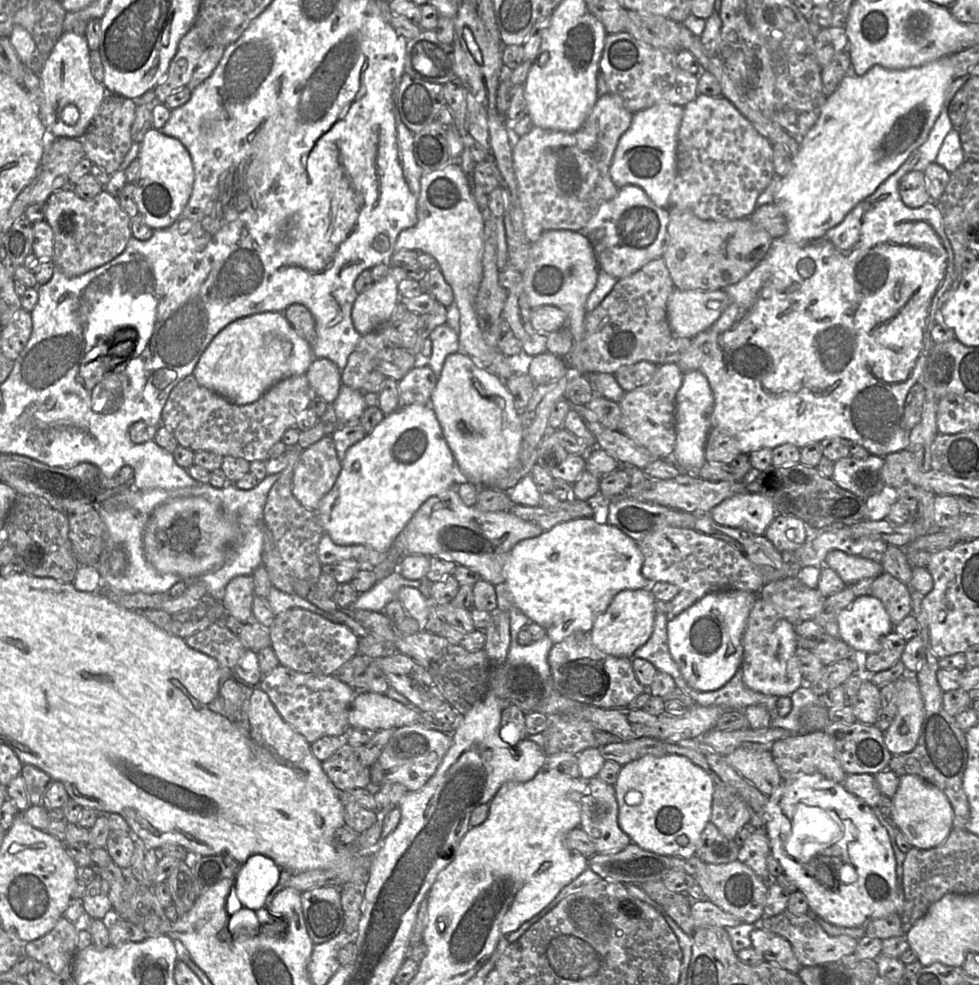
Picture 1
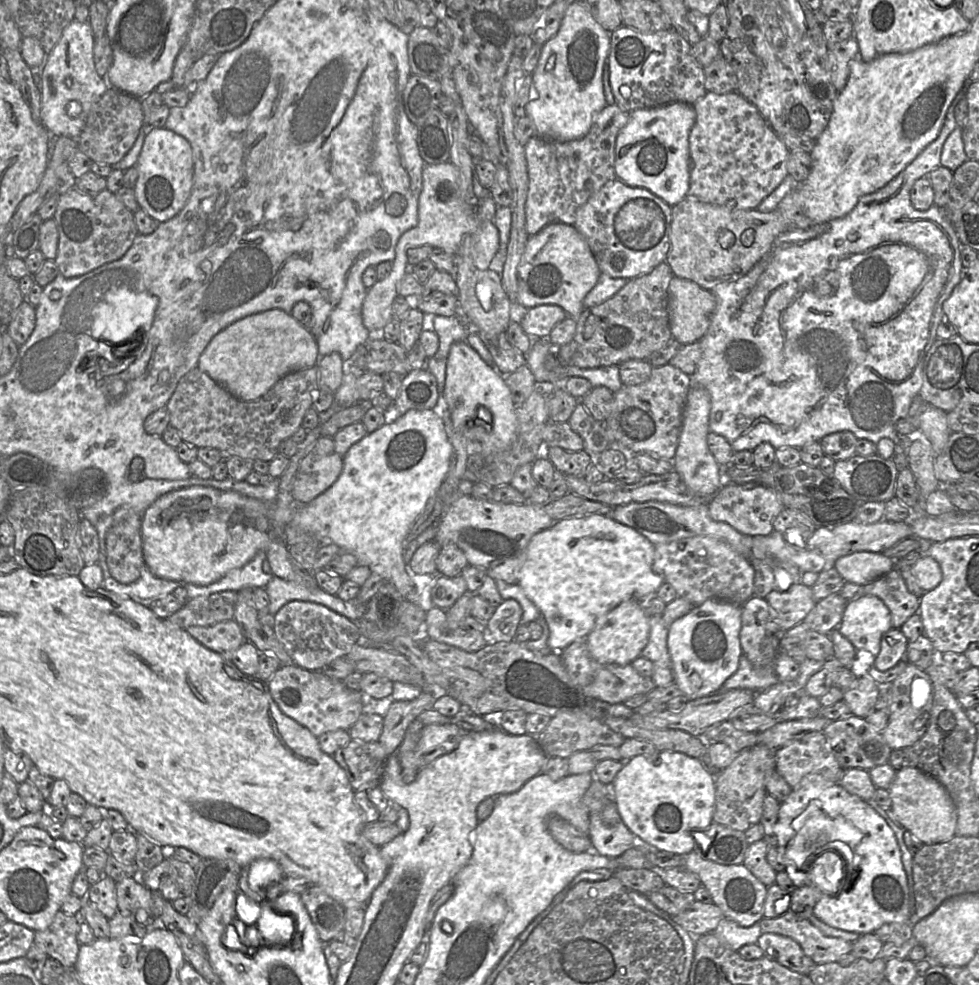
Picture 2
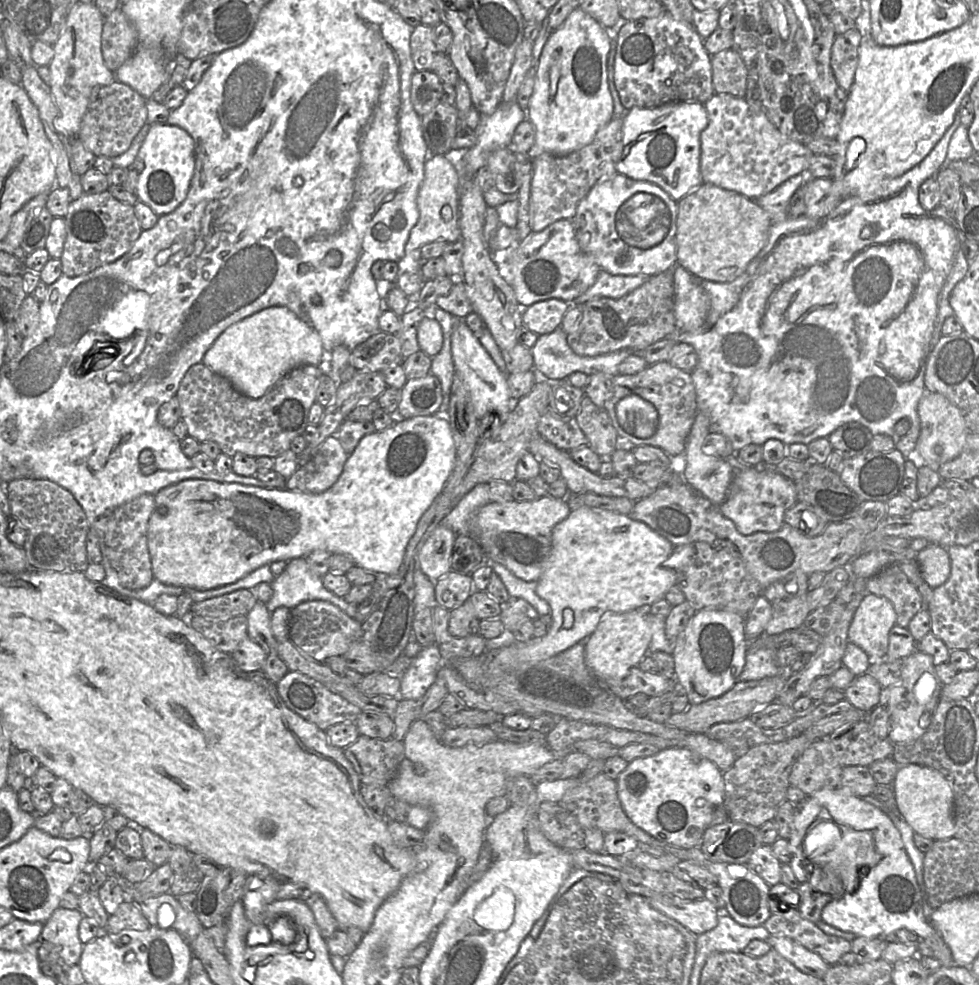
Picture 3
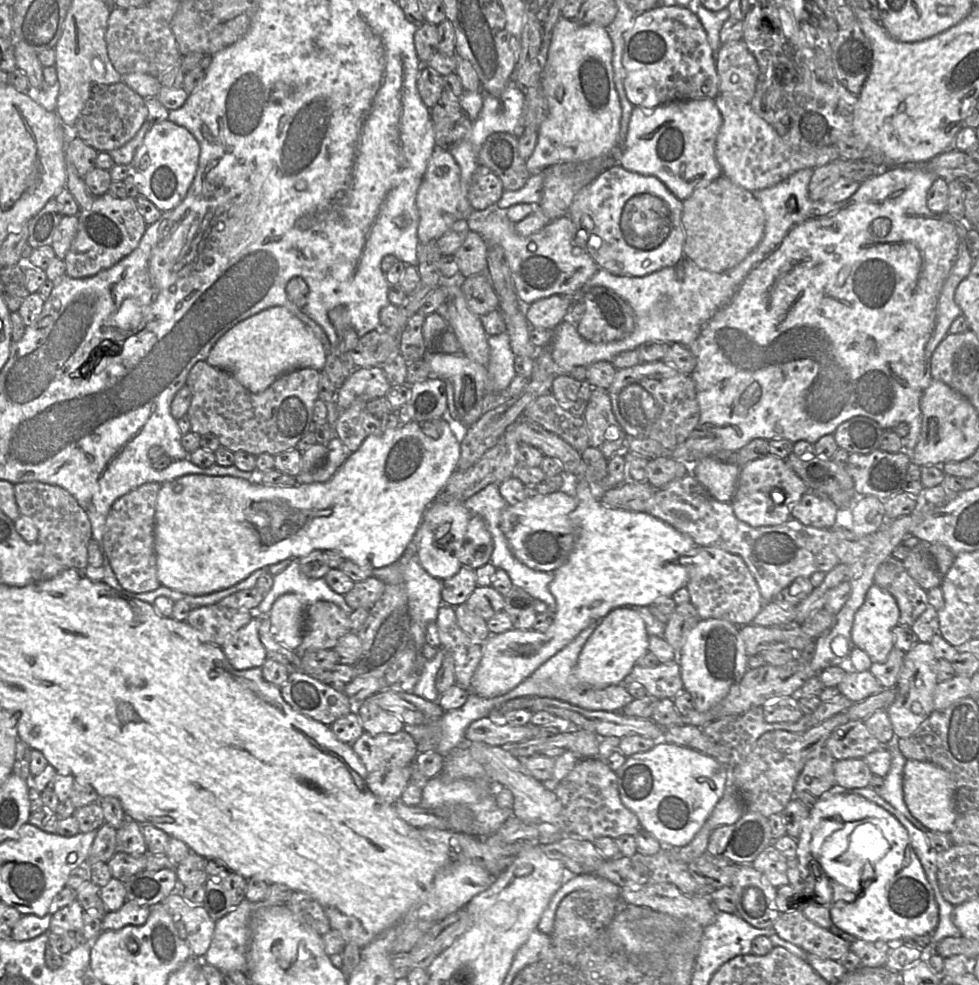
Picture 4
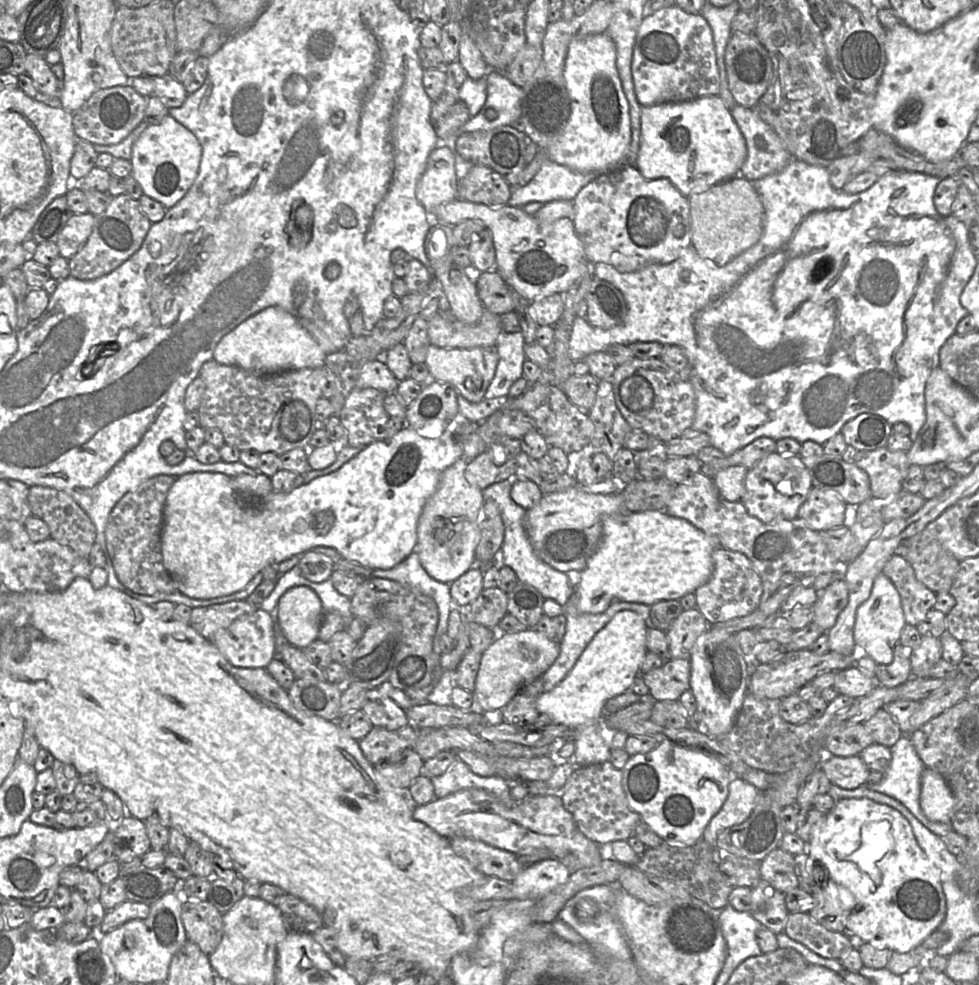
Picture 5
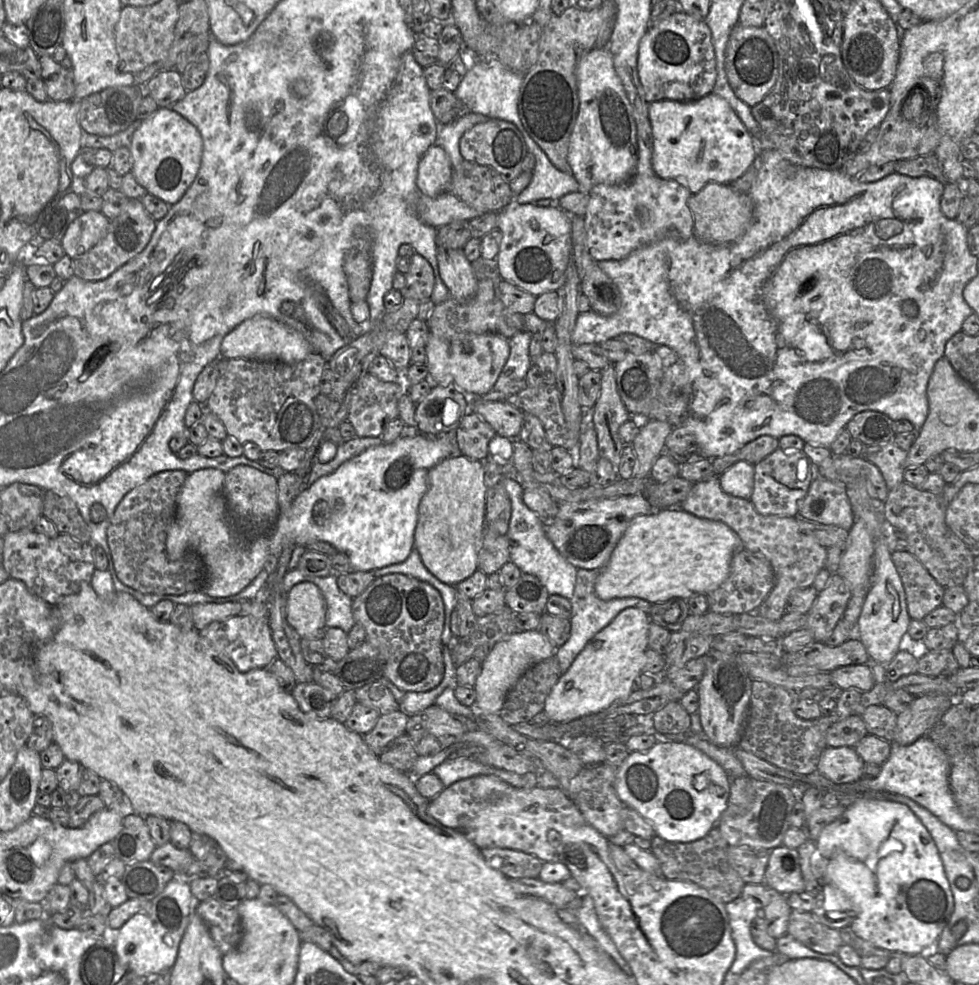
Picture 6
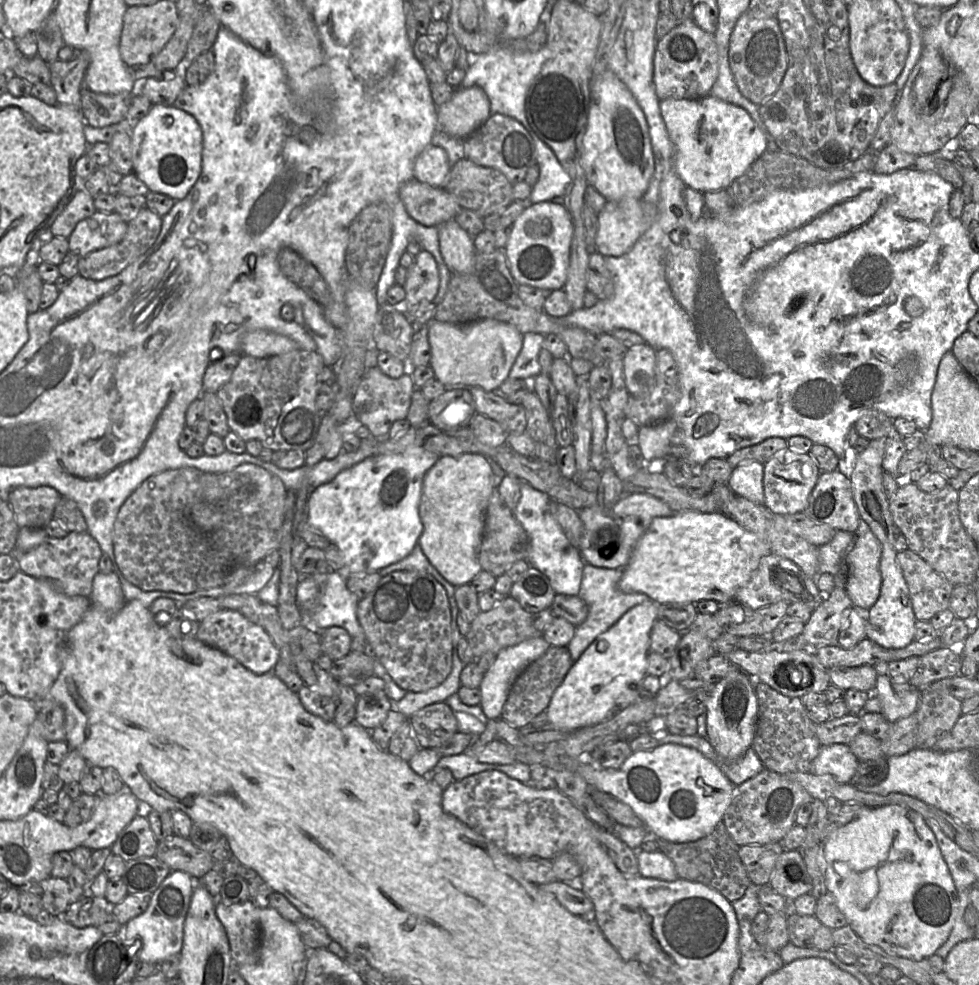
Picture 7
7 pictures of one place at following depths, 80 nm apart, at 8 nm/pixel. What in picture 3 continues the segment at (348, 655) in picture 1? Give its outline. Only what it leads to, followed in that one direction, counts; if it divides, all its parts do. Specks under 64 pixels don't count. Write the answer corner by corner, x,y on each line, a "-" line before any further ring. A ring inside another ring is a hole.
306,601
291,609
289,639
299,651
322,662
328,657
343,656
355,641
361,640
361,623
329,602

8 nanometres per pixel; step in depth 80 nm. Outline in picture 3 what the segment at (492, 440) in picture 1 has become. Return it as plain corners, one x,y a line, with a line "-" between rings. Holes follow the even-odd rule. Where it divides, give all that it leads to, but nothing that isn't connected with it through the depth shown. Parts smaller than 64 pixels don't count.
463,319
457,321
451,336
451,355
454,374
468,390
476,418
481,420
485,414
494,413
498,416
500,425
503,424
513,410
514,401
517,400
510,394
506,375
499,370

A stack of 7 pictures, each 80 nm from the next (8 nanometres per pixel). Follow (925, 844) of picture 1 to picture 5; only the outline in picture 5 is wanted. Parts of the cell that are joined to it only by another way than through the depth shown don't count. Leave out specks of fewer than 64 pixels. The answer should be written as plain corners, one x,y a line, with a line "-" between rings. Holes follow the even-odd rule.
926,767
921,774
920,807
933,822
951,824
954,795
944,778

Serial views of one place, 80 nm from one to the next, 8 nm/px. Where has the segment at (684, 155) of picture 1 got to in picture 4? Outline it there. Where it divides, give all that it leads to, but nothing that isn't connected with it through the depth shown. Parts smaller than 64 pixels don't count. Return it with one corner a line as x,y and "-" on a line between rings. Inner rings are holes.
719,94
714,101
723,118
715,145
715,157
722,169
722,176
749,191
774,186
800,169
814,169
839,158
835,146
792,148
753,110
750,103
724,94

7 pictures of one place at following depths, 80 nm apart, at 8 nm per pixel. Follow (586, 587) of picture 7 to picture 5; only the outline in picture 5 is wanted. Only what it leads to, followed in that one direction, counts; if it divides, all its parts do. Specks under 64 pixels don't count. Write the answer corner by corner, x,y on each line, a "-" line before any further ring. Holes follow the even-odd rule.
573,591
571,598
564,606
566,633
560,643
560,653
552,665
541,675
543,692
546,693
551,691
565,678
595,634
601,630
615,616
616,613
622,610
632,610
637,612
649,624
650,608
650,606
641,603
615,602
602,613
584,614
580,613
576,606
576,599

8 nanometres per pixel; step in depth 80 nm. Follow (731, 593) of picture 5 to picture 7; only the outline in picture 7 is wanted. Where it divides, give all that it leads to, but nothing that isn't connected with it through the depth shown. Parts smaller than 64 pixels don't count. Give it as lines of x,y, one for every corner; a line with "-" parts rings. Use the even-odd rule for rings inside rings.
769,554
760,559
750,580
737,590
734,600
755,611
779,601
785,601
789,604
804,602
815,608
823,598
824,595
819,591
814,578
807,576
793,561

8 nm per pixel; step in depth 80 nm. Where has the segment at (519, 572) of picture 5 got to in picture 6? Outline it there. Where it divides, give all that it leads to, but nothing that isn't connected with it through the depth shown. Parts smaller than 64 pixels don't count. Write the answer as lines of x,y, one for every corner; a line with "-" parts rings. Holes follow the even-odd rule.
505,477
503,484
511,501
511,518
506,533
510,542
510,562
523,574
536,576
550,595
560,595
571,599
574,593
578,568
570,564
554,547
545,533
546,522
530,510
523,502
524,487
512,478

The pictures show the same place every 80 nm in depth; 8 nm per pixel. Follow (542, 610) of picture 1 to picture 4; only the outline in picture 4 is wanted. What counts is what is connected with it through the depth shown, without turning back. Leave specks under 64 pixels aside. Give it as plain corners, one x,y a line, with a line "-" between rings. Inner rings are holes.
578,480
574,491
570,491
578,501
572,519
579,528
579,535
568,560
554,572
549,585
549,591
556,601
553,624
546,633
533,629
512,629
491,635
483,645
483,655
472,679
471,690
474,694
482,698
495,698
508,693
573,641
582,630
599,622
612,610
633,606
649,607
659,598
671,597
678,589
686,586
688,572
678,563
678,559
696,546
692,538
645,511
634,512
604,506
595,495
597,486

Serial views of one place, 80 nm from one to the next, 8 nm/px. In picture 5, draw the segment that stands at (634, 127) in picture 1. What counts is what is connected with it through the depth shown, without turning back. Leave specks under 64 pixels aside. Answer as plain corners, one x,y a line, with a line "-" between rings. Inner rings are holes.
708,95
690,101
666,102
652,106
642,106
640,120
641,139
635,167
643,177
647,179
666,178
671,181
684,196
690,197
728,178
733,176
741,176
740,169
747,157
746,141
733,116
731,115
730,108
718,95

